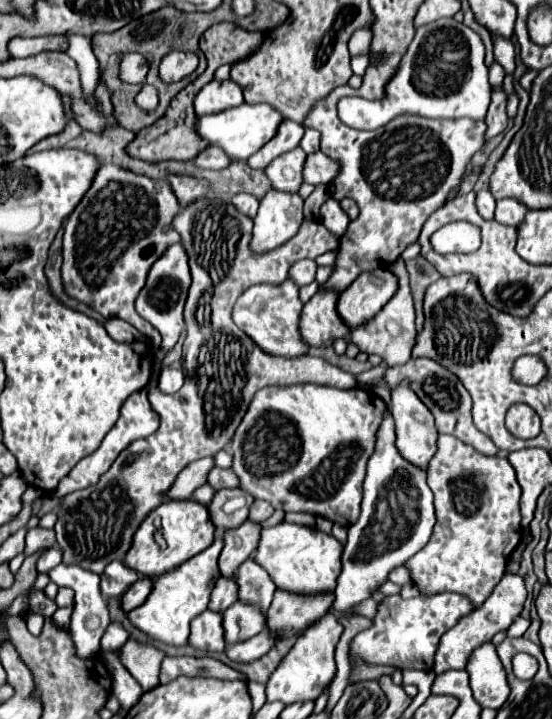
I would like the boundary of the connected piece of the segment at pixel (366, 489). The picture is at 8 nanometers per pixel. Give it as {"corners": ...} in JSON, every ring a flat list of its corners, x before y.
{"corners":[[387,410,385,420,379,428,377,448,371,456,371,462,367,464,367,478,363,484,363,504,361,504,361,516,359,520,349,528,349,538,343,550,343,570,337,580,335,588,335,602,333,608,341,614,355,616,355,606,363,600,371,598,371,594,387,582,387,576,393,568,403,566,415,552,419,552,431,538,435,526,435,508,433,508,433,494,425,482,425,472,417,466,411,466,411,462,403,462,395,450,395,432,393,432,393,418]]}

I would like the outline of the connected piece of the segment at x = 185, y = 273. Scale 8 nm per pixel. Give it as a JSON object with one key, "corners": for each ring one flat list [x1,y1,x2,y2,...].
{"corners":[[181,242,167,248,167,252,153,264,153,268,147,276,147,284,141,290,139,300,137,300,139,314,159,330,159,334,163,338,163,344,161,344,163,350,173,350,181,330,185,328,183,306,185,306,187,292,189,292,189,286,191,286,191,274,189,274,187,260,189,260,189,256,187,256,185,248,181,246]]}

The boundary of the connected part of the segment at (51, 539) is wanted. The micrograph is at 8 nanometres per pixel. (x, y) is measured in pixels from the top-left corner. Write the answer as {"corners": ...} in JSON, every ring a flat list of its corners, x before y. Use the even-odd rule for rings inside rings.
{"corners":[[31,528,27,534,27,544,25,544,25,554,31,556,47,546,55,544,55,530,45,530,45,528]]}

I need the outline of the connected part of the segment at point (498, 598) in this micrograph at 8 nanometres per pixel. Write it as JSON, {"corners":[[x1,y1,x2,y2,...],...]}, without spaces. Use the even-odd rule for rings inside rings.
{"corners":[[507,572,501,578,501,582,495,586,495,590,491,592,491,596,475,612,471,612,467,618,459,620,451,630,447,630,443,634,443,638,439,642,439,650,435,654,433,672,443,674,447,670,463,670,467,664,467,658,471,656,471,652,475,648,479,648,483,642,489,642,497,632,507,630,511,626,511,622,521,614,525,598,527,598,527,590,525,590,523,578,519,574]]}

